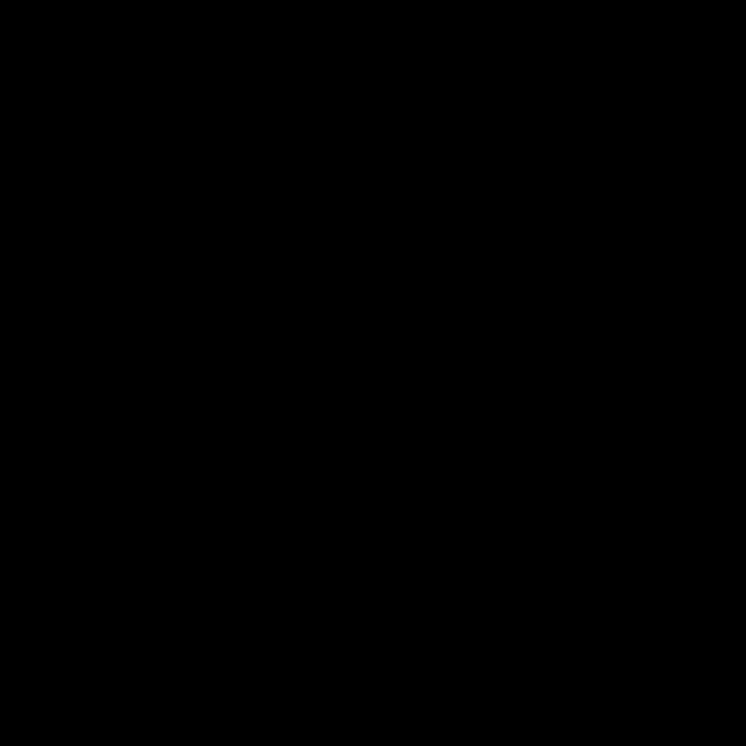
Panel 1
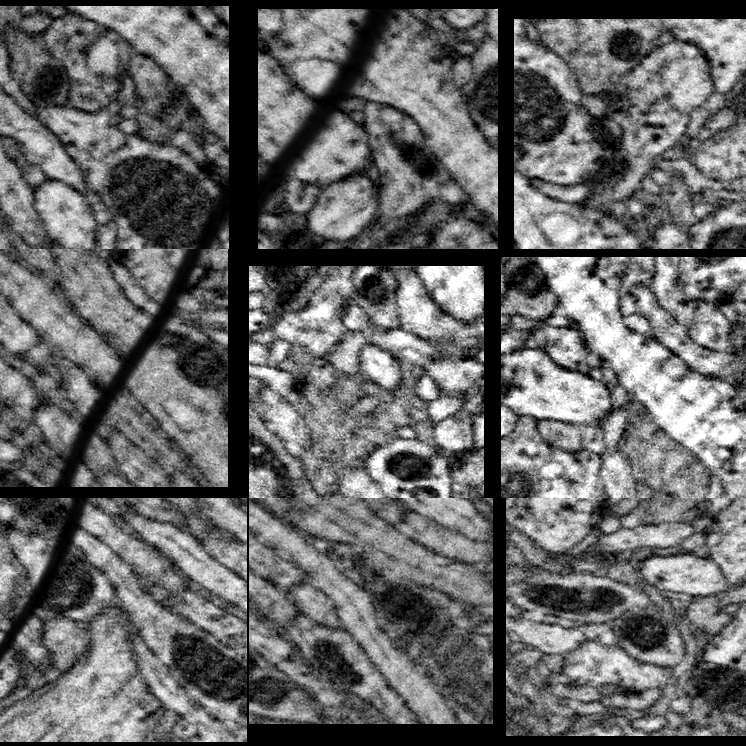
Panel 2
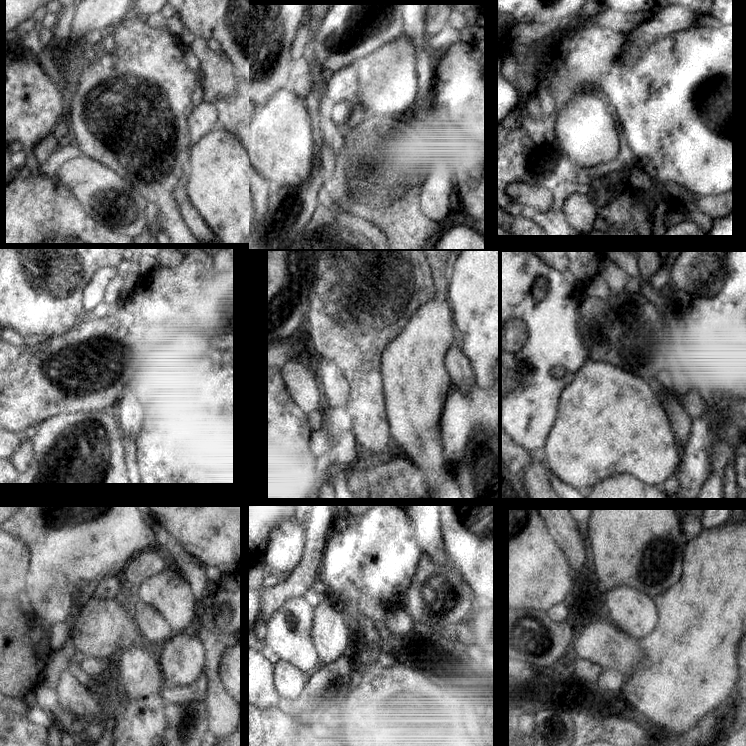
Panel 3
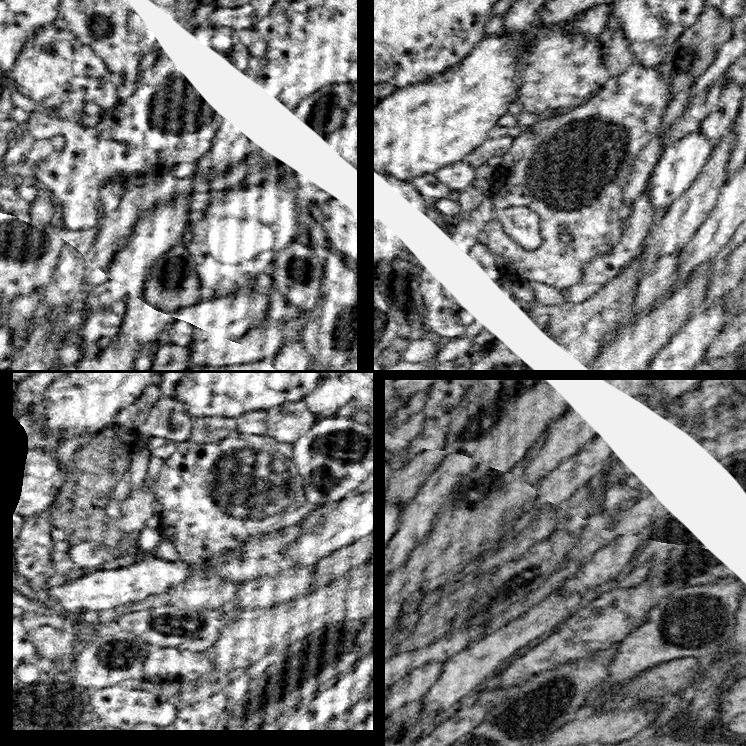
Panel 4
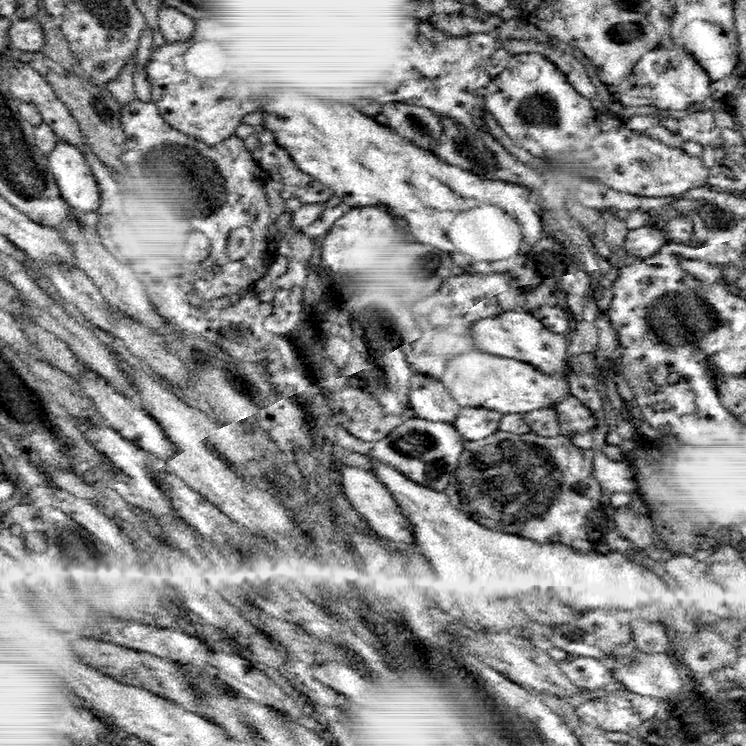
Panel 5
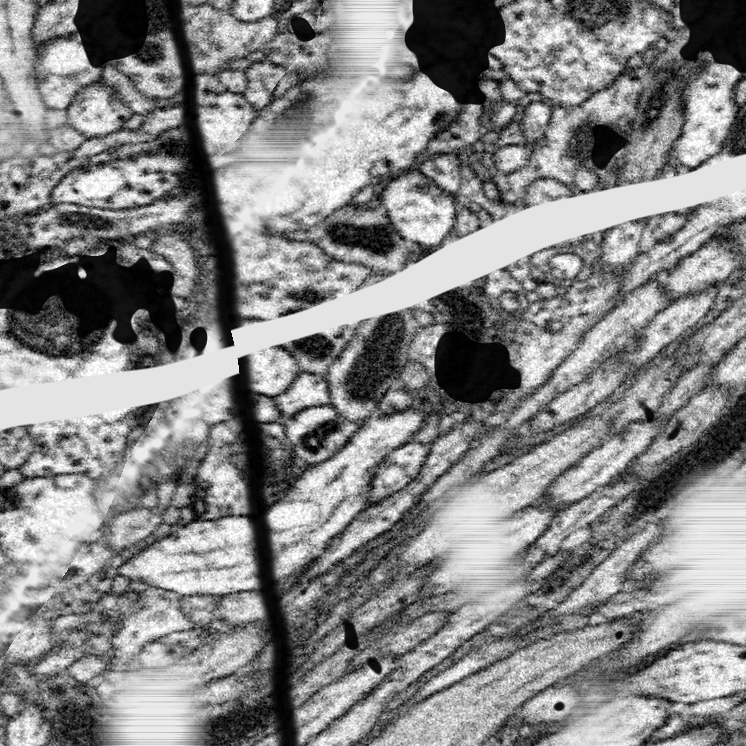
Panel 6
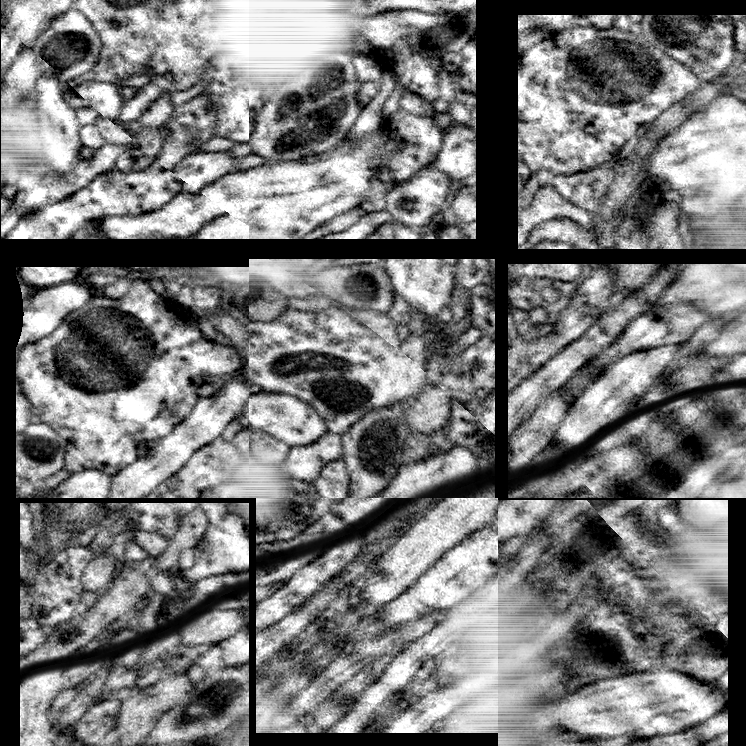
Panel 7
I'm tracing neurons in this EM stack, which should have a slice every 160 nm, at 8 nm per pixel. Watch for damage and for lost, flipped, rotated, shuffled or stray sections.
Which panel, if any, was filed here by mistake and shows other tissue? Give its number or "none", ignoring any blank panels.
3

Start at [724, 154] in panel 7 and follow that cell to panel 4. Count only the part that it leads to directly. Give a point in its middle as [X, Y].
[682, 161]

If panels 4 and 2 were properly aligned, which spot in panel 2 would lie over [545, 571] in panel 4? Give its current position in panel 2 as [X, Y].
[201, 530]

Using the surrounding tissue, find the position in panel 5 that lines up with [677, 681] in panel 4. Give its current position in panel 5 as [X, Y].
[66, 662]

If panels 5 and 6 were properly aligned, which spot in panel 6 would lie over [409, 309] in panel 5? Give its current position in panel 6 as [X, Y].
[351, 275]

